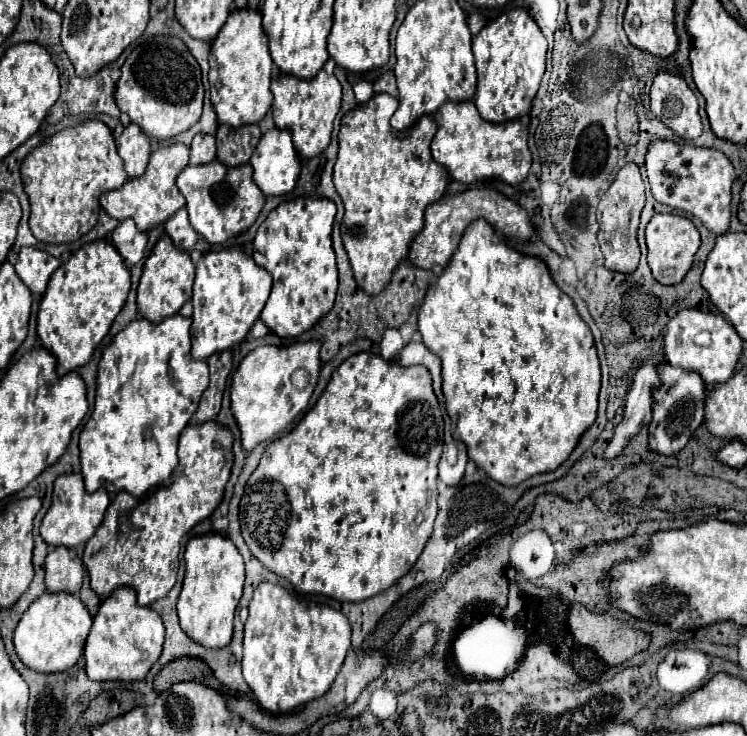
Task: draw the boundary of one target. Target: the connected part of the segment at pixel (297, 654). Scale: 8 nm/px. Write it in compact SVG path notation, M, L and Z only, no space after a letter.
M260 584L250 600L250 616L244 624L244 658L242 674L250 690L254 692L258 704L274 714L286 714L318 696L324 696L350 648L350 622L346 616L326 604L304 602L292 596L286 588L278 584Z

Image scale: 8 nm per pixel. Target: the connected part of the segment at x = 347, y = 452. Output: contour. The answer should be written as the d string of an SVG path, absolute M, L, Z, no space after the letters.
M358 352L350 358L346 358L332 374L326 390L318 398L318 402L300 418L300 422L294 426L292 432L284 434L282 438L274 440L258 468L252 472L246 492L240 500L240 526L242 536L250 548L250 552L274 574L286 578L292 582L292 586L298 592L304 594L324 594L334 600L342 602L360 602L366 600L378 592L388 590L398 578L402 578L418 560L422 554L438 514L436 504L436 478L438 478L438 460L442 454L442 436L444 436L444 418L436 400L436 394L432 390L432 378L430 372L424 366L400 366L398 362L388 362L380 354L372 352Z

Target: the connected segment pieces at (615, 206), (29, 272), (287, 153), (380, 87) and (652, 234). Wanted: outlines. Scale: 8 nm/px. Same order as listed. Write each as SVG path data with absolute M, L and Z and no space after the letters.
M628 162L618 170L612 186L606 190L598 206L598 224L600 224L598 240L600 240L602 254L606 258L604 266L608 270L634 272L634 268L638 266L640 248L636 240L636 230L638 230L642 208L644 208L644 182L638 166L634 162Z
M24 246L18 254L18 262L14 264L22 282L34 294L44 294L50 274L60 266L60 260L32 246Z
M278 128L266 132L250 158L250 164L254 168L254 182L266 196L290 192L300 174L300 158L290 132Z
M392 72L382 74L382 76L374 82L374 92L376 92L376 94L386 92L386 94L390 94L390 96L396 96L398 90L396 90L396 78L394 78L394 74L392 74Z
M654 214L646 226L646 244L648 244L648 266L654 272L654 278L660 284L678 284L692 266L694 254L700 246L700 232L694 222L680 214Z

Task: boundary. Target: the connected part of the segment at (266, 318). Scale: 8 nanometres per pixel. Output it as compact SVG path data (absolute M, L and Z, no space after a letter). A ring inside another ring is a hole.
M296 198L292 202L284 202L278 208L274 208L258 228L258 234L254 238L254 260L262 268L266 268L274 278L272 294L260 314L260 320L280 338L300 336L302 332L310 330L322 316L326 316L334 306L336 288L338 288L336 254L330 238L334 216L336 216L336 204L328 198Z

